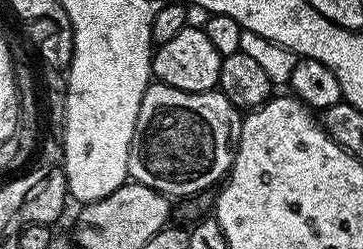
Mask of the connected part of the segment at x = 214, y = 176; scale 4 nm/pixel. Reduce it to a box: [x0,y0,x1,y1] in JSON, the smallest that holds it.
[130,83,240,199]

